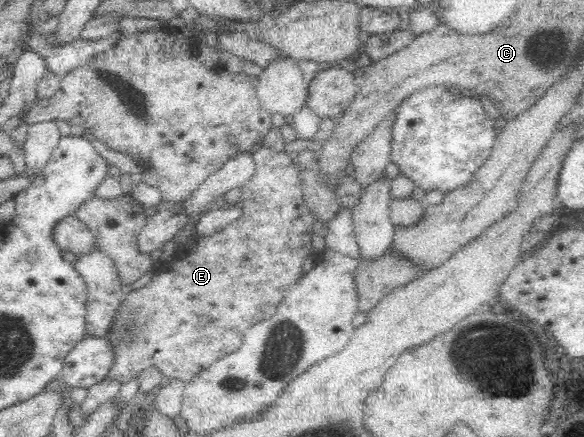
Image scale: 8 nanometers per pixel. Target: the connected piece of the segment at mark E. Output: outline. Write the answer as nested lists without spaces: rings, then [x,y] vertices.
[[[259,151],[252,154],[255,163],[255,172],[252,179],[246,182],[241,187],[241,196],[238,200],[238,204],[242,208],[242,213],[239,218],[236,218],[227,226],[221,230],[221,232],[215,232],[211,236],[201,237],[194,236],[187,243],[176,247],[174,249],[174,255],[170,259],[163,260],[155,275],[151,280],[140,287],[138,290],[130,291],[126,294],[126,297],[121,301],[121,304],[117,307],[115,318],[111,323],[108,335],[106,339],[113,345],[114,361],[113,366],[109,369],[109,372],[104,376],[105,379],[114,378],[121,383],[127,383],[129,380],[138,378],[138,376],[149,366],[156,366],[161,374],[166,378],[173,380],[181,380],[181,382],[188,383],[196,374],[199,374],[202,370],[209,368],[215,360],[223,358],[235,350],[239,350],[239,346],[243,344],[243,334],[249,326],[261,322],[261,320],[267,320],[275,308],[281,304],[281,300],[285,298],[285,292],[289,286],[293,286],[295,282],[301,280],[301,276],[305,274],[303,272],[303,262],[306,260],[307,254],[314,253],[313,246],[311,245],[311,235],[316,230],[317,220],[303,197],[303,190],[301,189],[301,181],[298,178],[293,178],[289,182],[281,182],[289,188],[259,188]]]

